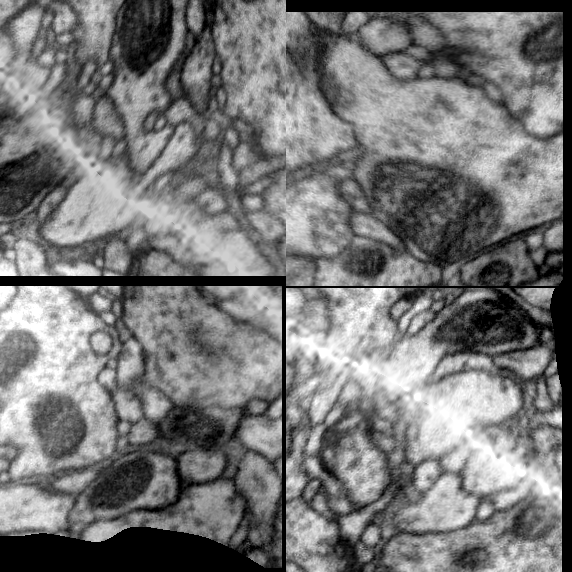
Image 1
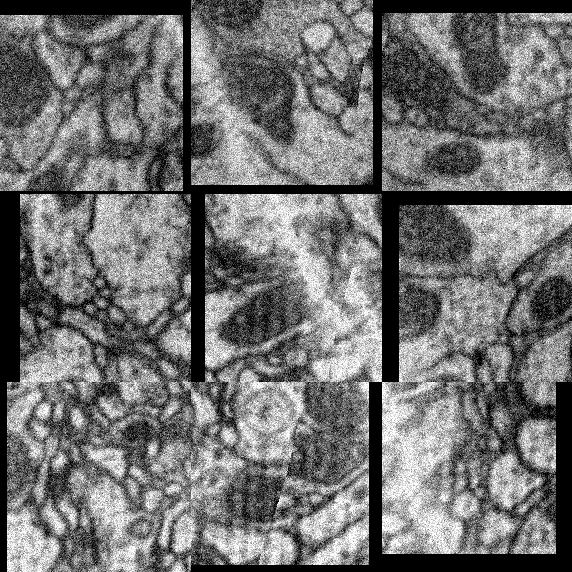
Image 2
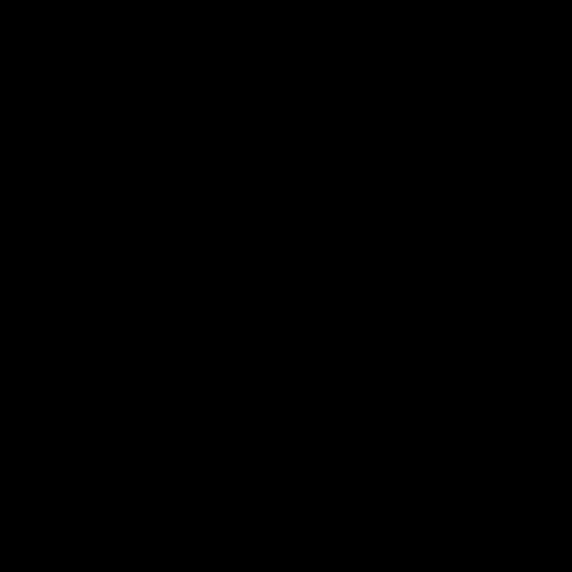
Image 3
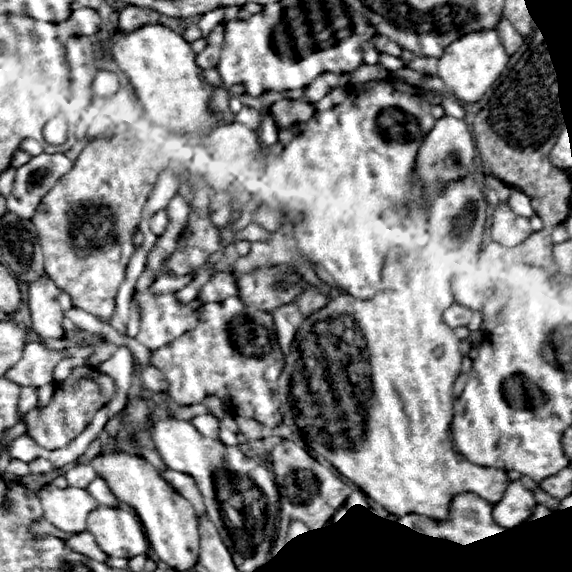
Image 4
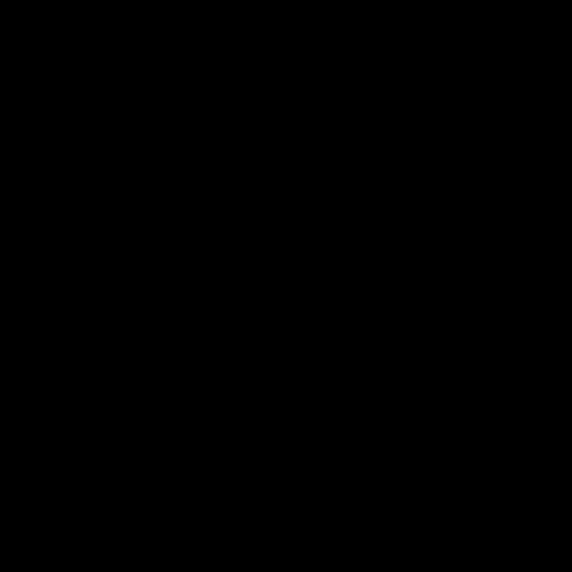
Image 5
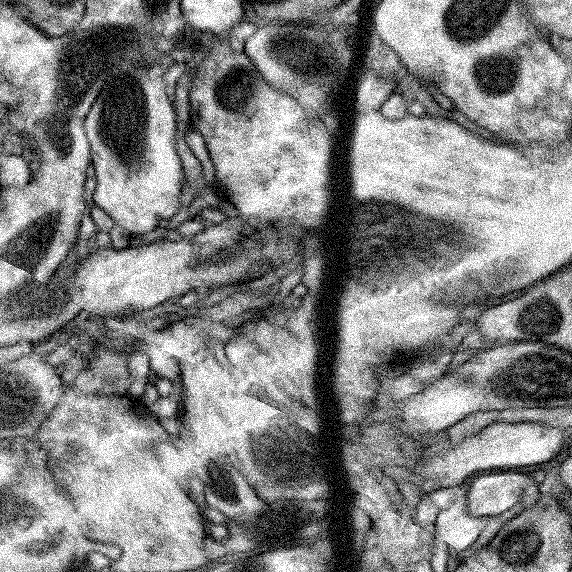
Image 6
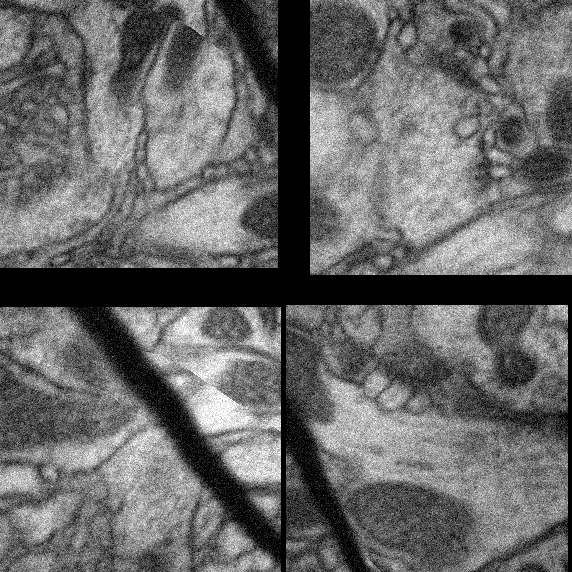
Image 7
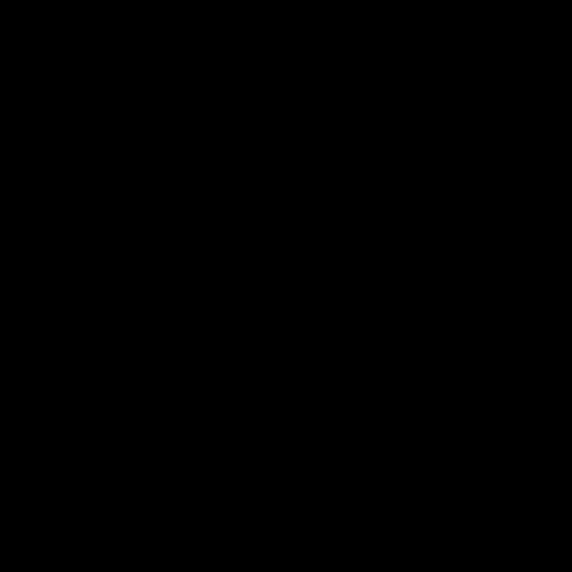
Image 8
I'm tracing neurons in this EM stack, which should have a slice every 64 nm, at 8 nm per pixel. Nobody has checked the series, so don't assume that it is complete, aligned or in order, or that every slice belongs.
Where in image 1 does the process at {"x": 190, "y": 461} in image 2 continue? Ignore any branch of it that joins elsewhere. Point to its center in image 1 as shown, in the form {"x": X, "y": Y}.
{"x": 38, "y": 363}

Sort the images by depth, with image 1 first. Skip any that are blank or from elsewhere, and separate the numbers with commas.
1, 4, 6, 7, 2

